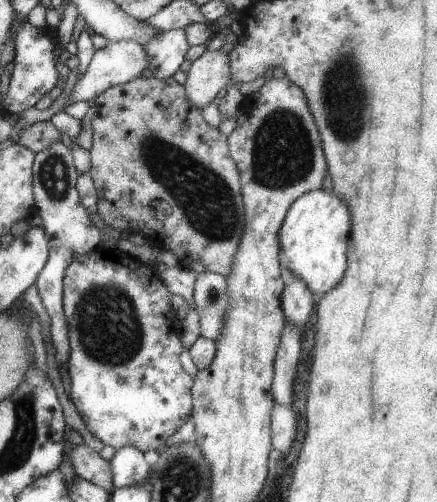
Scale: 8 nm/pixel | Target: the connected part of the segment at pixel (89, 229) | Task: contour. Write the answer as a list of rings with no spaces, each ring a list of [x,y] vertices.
[[[56,142],[50,144],[47,148],[35,153],[32,160],[32,195],[34,198],[35,213],[41,218],[41,228],[44,230],[48,242],[48,257],[46,258],[43,268],[35,279],[35,286],[37,286],[38,295],[41,302],[50,318],[50,336],[51,343],[55,349],[54,358],[58,369],[68,359],[69,345],[66,335],[66,320],[62,311],[62,276],[65,268],[71,262],[74,256],[88,253],[97,245],[102,245],[100,231],[95,227],[93,222],[89,219],[89,209],[86,209],[80,203],[80,196],[76,189],[76,178],[78,172],[73,167],[73,160],[71,159],[70,150],[68,150],[62,143]]]

